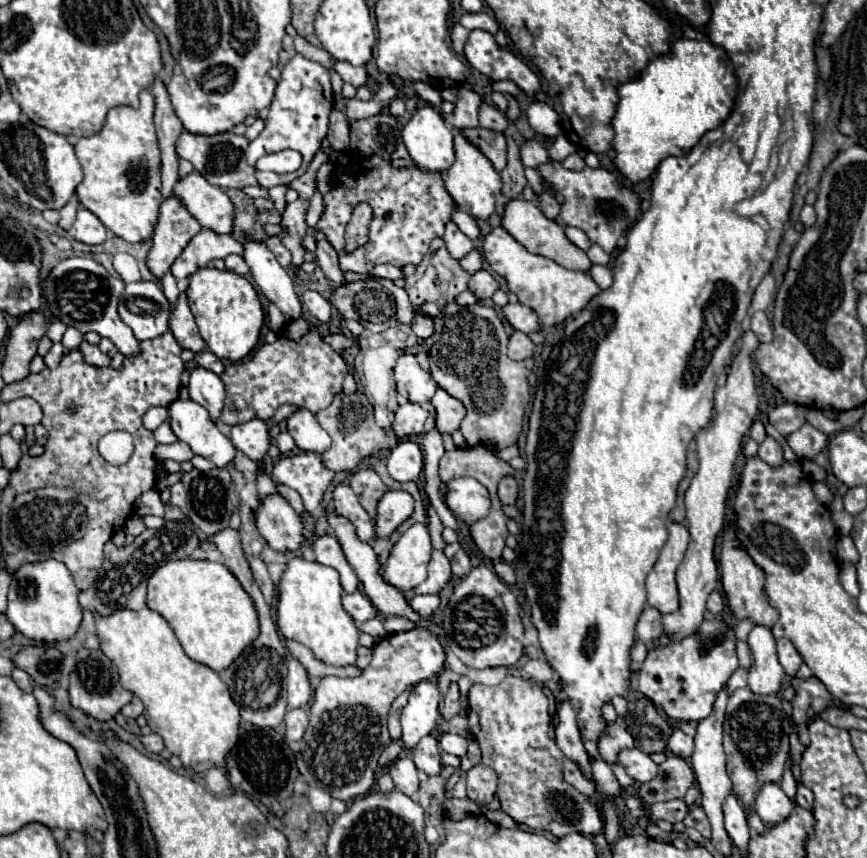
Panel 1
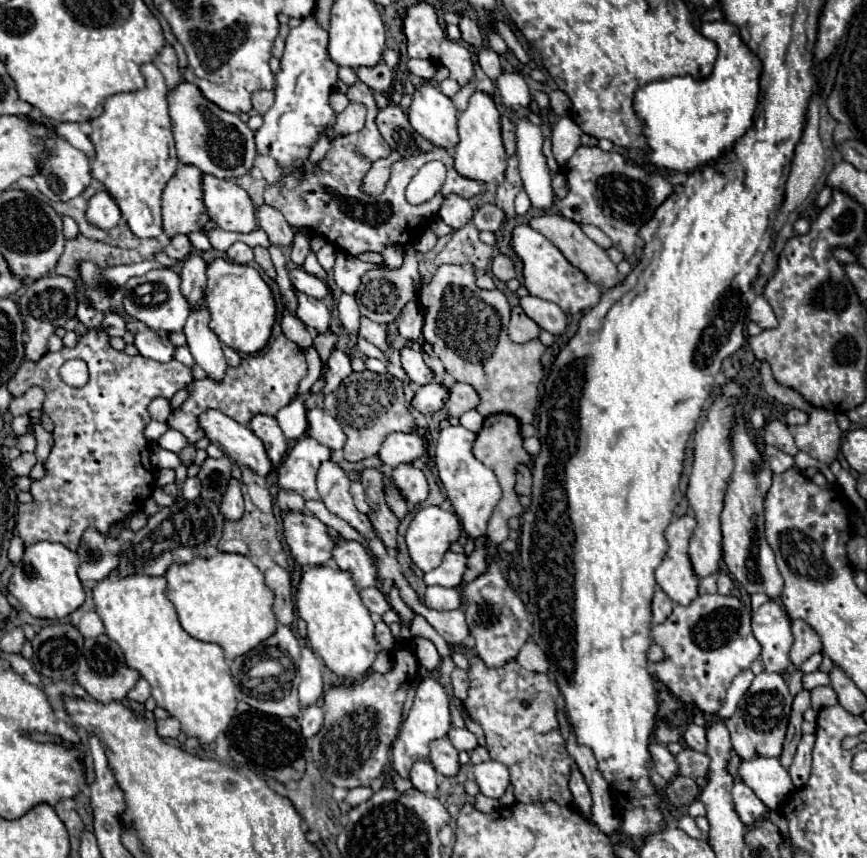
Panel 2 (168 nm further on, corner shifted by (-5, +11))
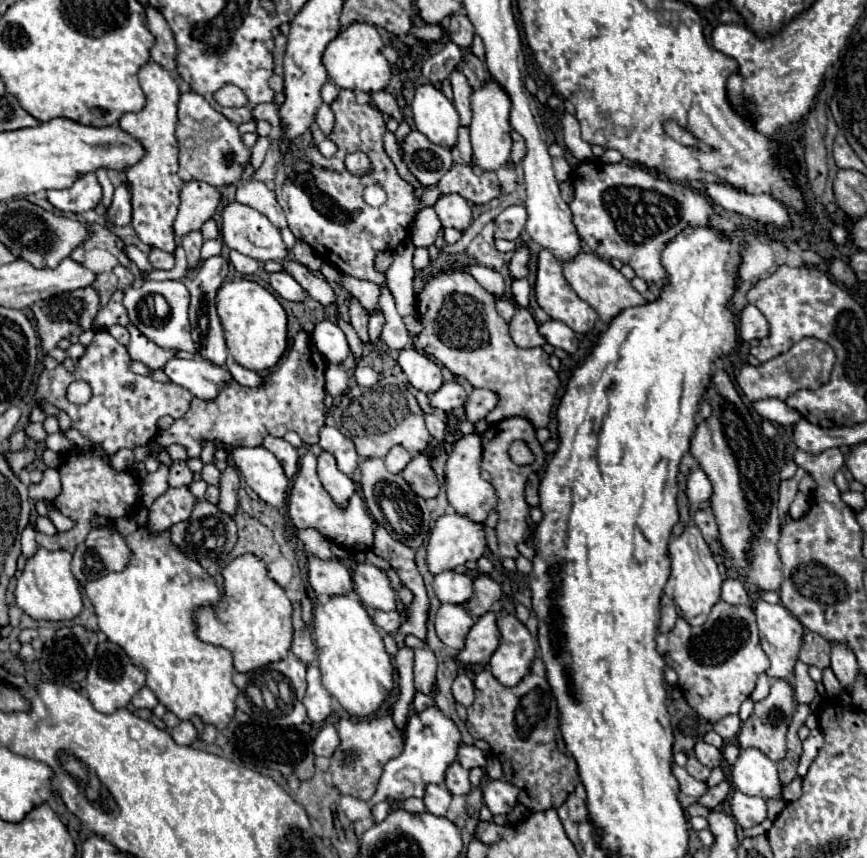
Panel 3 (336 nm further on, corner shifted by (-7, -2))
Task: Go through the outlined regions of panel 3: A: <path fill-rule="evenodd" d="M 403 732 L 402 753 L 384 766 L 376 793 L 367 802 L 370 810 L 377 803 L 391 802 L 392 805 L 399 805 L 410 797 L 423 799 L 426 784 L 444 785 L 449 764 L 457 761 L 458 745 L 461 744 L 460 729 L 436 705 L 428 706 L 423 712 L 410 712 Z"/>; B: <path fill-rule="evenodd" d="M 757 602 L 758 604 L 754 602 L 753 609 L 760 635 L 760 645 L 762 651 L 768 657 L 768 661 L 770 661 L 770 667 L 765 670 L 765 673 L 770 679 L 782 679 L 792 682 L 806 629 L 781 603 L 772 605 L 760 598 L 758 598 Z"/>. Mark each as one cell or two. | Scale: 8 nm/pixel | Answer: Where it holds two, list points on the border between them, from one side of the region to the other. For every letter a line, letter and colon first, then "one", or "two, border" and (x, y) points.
A: one
B: one

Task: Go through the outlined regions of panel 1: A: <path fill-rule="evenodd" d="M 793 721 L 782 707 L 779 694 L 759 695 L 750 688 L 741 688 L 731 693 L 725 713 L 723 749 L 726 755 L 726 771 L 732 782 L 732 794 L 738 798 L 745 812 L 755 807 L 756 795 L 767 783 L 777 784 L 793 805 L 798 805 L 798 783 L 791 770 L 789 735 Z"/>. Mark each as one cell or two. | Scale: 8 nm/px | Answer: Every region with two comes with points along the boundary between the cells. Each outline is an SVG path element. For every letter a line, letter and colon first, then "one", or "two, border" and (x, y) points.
A: two, border (789, 759), (785, 764), (778, 785)

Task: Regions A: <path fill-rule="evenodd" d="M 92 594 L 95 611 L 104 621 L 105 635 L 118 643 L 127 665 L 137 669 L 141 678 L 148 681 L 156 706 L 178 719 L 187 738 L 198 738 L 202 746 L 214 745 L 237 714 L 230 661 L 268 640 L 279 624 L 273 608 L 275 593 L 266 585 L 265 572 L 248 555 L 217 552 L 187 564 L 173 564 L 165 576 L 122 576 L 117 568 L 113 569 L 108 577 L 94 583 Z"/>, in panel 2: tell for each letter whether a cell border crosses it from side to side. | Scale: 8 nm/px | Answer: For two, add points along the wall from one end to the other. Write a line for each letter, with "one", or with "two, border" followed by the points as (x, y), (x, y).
A: two, border (165, 576), (164, 592), (173, 605), (181, 626), (191, 636), (215, 642), (229, 661)

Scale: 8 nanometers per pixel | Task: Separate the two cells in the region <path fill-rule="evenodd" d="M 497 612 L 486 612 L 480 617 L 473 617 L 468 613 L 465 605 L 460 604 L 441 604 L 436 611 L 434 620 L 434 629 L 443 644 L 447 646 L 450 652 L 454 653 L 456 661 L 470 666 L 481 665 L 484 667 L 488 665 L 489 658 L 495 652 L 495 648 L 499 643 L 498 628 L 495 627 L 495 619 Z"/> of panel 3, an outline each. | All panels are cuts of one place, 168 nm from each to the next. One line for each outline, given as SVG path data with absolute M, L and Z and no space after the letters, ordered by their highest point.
M445 603L439 605L436 611L434 629L438 639L454 653L462 648L463 637L466 637L471 625L474 625L474 619L465 605Z
M490 611L480 617L475 617L474 625L471 625L466 637L463 637L462 648L454 652L456 661L459 660L462 664L470 666L488 665L489 658L499 643L499 632L495 627L497 615L497 612Z

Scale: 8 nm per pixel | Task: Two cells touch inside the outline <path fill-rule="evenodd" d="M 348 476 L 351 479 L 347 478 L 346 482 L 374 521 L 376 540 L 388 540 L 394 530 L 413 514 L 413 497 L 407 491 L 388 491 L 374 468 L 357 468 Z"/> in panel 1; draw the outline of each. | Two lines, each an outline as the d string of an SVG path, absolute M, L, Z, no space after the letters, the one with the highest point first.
M357 468L349 472L348 476L351 479L347 478L346 482L355 492L361 506L371 515L372 521L375 521L378 502L385 491L388 491L385 483L374 468Z
M385 491L379 500L374 521L377 541L388 540L394 530L413 514L414 499L407 491Z

